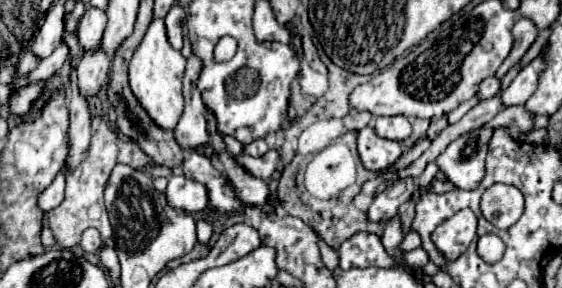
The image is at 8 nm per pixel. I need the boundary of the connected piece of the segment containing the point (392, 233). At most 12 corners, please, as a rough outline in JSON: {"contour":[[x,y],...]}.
{"contour":[[400,220],[386,222],[382,244],[388,254],[402,256],[398,244],[404,238]]}

